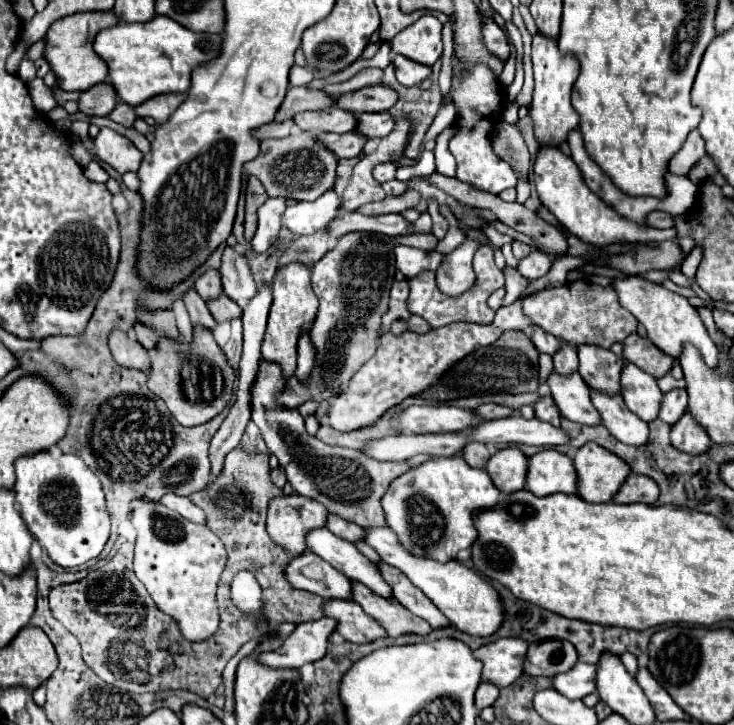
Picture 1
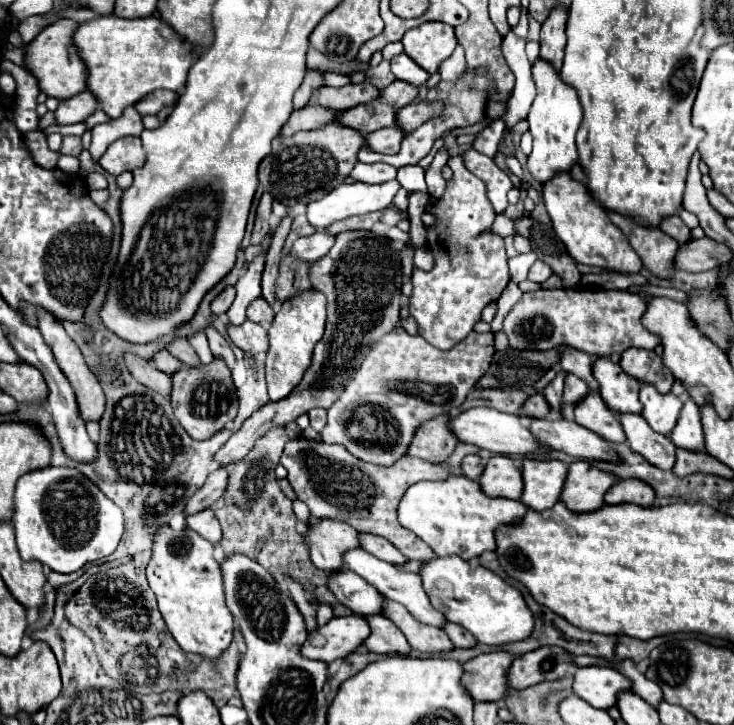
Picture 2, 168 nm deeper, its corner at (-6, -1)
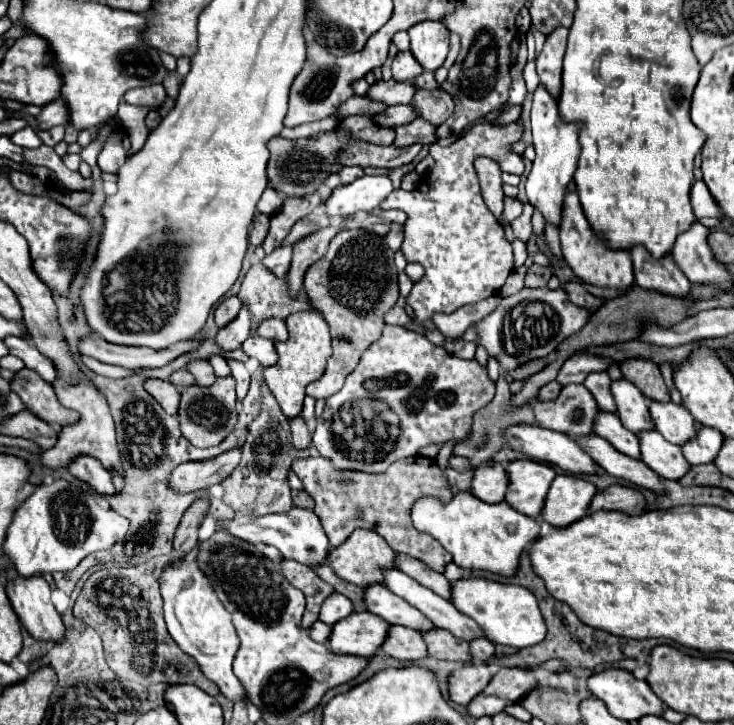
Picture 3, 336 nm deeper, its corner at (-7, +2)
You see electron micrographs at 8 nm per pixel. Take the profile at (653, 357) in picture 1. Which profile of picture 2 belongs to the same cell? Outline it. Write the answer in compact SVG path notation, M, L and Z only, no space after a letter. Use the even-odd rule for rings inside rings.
M636 347L626 349L622 353L620 365L628 375L644 383L652 383L660 393L668 393L674 383L674 375L666 371L666 365L662 363L662 357L656 355L656 351L636 349Z

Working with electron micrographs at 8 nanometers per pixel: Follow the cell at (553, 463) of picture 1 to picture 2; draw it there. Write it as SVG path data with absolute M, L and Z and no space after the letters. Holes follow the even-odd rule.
M524 459L520 463L524 477L522 503L530 509L544 511L560 501L566 483L568 465L558 459Z

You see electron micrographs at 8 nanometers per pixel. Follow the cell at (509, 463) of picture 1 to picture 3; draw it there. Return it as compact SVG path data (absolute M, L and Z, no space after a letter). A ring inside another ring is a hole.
M499 462L481 464L475 470L471 494L487 504L497 504L497 502L503 502L505 492L507 492L507 484L509 484L507 472Z

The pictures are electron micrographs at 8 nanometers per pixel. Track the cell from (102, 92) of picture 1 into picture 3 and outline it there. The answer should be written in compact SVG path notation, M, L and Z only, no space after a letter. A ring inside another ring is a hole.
M61 98L57 100L51 100L49 104L43 106L41 114L35 116L37 124L39 124L39 130L49 130L53 126L59 126L59 124L67 124L67 108L65 108L65 102Z

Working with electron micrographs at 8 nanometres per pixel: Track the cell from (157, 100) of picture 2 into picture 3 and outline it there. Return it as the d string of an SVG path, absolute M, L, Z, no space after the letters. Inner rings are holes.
M151 84L151 86L143 86L143 88L133 88L123 98L125 98L127 104L155 106L155 104L161 104L167 98L167 94L165 94L161 84Z

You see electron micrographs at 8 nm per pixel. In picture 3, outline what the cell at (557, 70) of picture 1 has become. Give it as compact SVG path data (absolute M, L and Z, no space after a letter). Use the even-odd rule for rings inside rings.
M539 86L533 96L531 128L533 128L533 146L535 146L537 158L533 162L531 174L527 176L527 184L525 184L527 186L527 200L531 206L535 206L543 214L547 224L559 226L567 184L571 182L573 172L577 168L579 126L563 122L557 112L557 100L543 86Z

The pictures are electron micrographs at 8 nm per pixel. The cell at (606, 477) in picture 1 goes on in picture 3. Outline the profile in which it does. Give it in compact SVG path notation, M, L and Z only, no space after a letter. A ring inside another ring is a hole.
M559 474L549 488L541 518L555 528L573 524L587 514L595 492L597 488L585 478L573 474Z

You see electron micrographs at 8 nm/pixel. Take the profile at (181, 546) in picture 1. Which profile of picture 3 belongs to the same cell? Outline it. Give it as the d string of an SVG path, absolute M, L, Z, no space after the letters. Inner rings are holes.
M191 552L185 560L171 564L161 574L161 596L165 602L165 622L171 638L177 642L177 646L193 656L211 682L215 682L221 690L221 694L233 702L247 700L247 690L243 684L239 684L237 676L231 670L233 658L239 650L239 638L235 632L235 626L231 622L231 614L223 608L219 598L215 596L211 584L207 582L207 576L199 570L195 562L195 552Z

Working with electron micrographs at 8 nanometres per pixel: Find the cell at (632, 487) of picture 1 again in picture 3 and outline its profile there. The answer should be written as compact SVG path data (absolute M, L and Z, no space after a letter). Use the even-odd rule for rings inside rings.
M609 486L603 492L597 492L589 504L589 512L595 510L619 510L629 516L639 516L645 512L645 498L635 488Z

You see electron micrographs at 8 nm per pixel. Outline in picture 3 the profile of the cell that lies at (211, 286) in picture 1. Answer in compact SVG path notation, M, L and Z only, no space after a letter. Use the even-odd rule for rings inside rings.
M231 296L227 300L223 300L217 310L215 310L215 322L219 328L223 328L223 324L229 324L231 320L235 320L235 316L239 314L241 310L241 302L237 296Z

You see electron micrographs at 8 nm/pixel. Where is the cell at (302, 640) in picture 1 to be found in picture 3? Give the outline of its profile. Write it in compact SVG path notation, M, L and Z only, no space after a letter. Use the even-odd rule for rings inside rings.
M353 612L333 626L327 646L337 654L373 658L381 648L383 638L387 638L387 628L391 628L391 624L387 624L381 616L371 612Z

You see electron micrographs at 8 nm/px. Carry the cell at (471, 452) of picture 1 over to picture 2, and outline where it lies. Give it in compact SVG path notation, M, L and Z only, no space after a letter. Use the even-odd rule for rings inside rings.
M466 455L466 457L462 459L462 471L464 471L466 477L478 481L480 475L482 475L482 471L484 471L484 465L482 465L480 455Z

